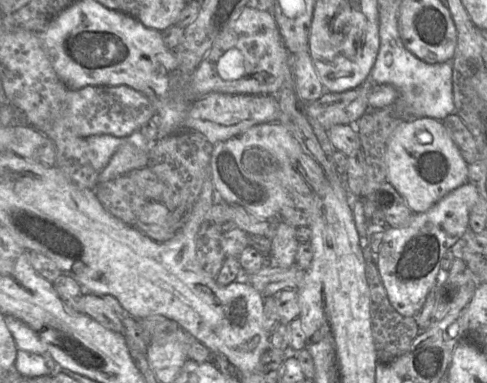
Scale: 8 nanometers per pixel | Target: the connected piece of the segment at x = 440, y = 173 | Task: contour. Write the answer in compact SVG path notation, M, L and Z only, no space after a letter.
M412 118L390 136L385 152L386 181L404 198L413 213L425 212L455 188L468 181L468 164L447 133L442 121Z

